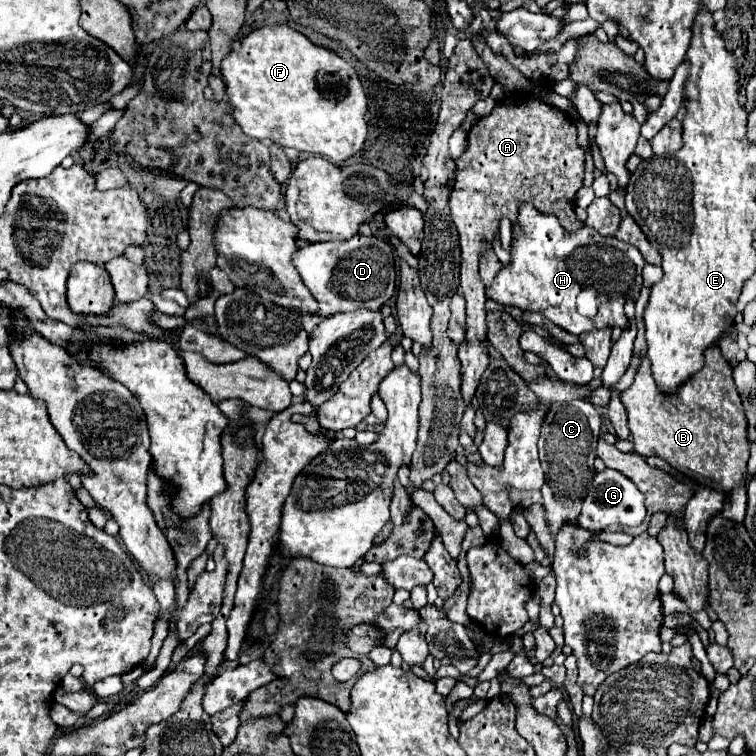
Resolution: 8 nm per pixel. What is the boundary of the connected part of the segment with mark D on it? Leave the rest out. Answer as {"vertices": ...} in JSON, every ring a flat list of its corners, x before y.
{"vertices":[[352,236,344,242,318,242,308,244,294,252,294,268,300,272,304,286,318,302,314,316,328,318,338,312,354,312,360,308,380,310,394,294,394,250,386,240,376,236]]}

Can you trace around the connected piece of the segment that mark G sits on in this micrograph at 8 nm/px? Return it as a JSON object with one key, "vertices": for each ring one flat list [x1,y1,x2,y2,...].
{"vertices":[[604,470,600,474,594,476,592,480,592,490,590,494,586,494,584,504,582,504,582,512,578,516,578,524,586,530,592,532,600,532,606,526,640,526,640,522,646,516,646,508,644,508,644,494,622,474,616,470]]}

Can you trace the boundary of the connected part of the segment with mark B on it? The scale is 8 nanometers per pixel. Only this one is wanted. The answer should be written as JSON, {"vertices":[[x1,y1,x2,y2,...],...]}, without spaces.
{"vertices":[[718,344,704,350,704,368,692,374,676,392,660,392,650,370,650,360,642,358,632,386,620,392,620,400,628,412,634,450,640,456,660,456,672,468,696,480,696,484,724,494,742,484,740,478,746,474,750,456,744,406,732,380,732,366,720,354]]}

